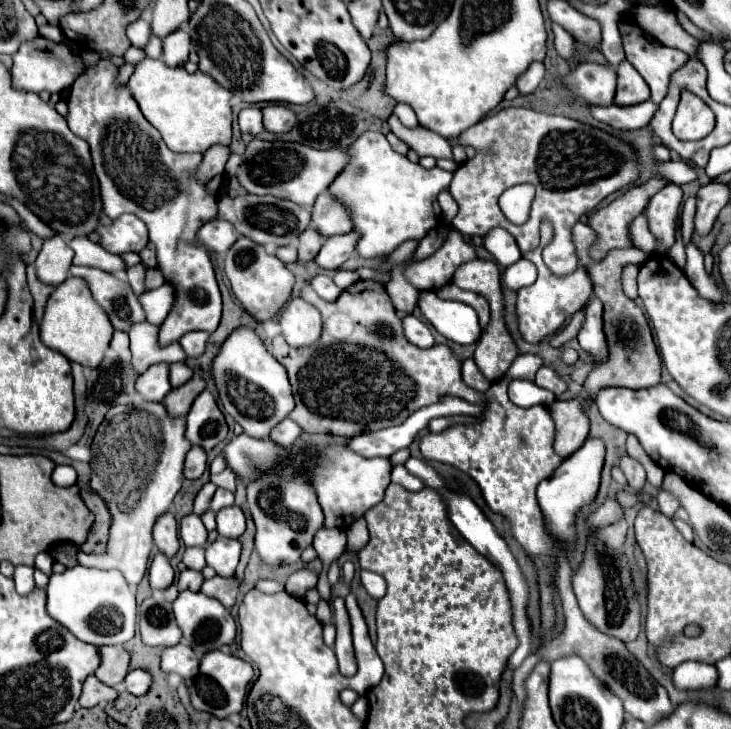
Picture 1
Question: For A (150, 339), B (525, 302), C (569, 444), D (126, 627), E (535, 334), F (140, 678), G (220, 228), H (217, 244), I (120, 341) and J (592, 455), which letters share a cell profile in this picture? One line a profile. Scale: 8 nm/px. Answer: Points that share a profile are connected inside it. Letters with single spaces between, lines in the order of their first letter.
A
B E
C
D
F
G H
I
J

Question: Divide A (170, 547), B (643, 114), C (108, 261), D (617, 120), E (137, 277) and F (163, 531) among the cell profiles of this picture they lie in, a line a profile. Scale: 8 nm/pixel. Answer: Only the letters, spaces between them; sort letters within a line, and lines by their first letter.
A F
B D
C
E

